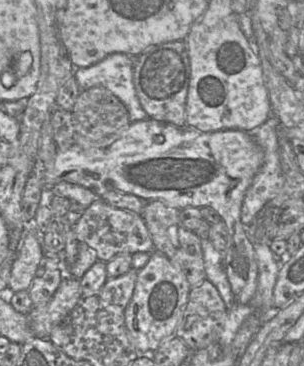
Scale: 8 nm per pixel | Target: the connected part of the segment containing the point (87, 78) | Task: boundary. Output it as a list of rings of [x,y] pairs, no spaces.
[[[112,53],[107,55],[104,59],[101,61],[89,66],[89,67],[81,67],[81,68],[75,68],[73,72],[73,76],[76,79],[76,82],[79,86],[80,91],[89,89],[94,86],[102,86],[109,91],[111,91],[126,107],[129,118],[131,122],[141,121],[149,118],[147,113],[143,110],[138,97],[136,95],[136,90],[133,83],[133,74],[134,74],[134,60],[132,57],[137,56],[129,56],[124,53]]]

